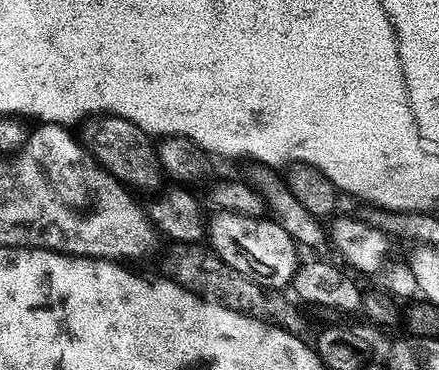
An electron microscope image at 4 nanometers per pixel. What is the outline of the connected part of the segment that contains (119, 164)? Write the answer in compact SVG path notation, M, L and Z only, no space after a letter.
M100 116L92 119L87 126L83 136L81 135L82 143L106 172L116 176L120 182L127 185L128 189L134 190L136 193L151 192L150 194L155 194L164 187L165 177L159 161L156 141L144 129L137 127L136 124L125 118L116 116Z

